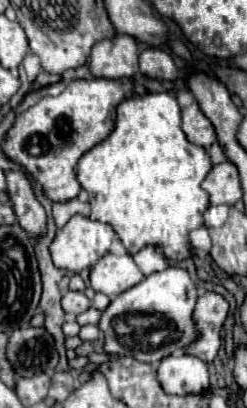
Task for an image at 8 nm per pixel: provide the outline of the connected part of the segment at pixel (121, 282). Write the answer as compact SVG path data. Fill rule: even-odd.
M119 239L113 241L109 252L91 268L91 288L103 292L109 298L119 296L131 286L139 284L145 276L133 262Z

